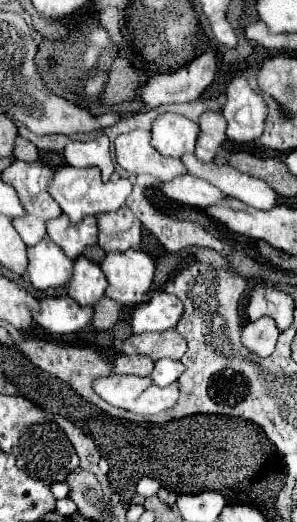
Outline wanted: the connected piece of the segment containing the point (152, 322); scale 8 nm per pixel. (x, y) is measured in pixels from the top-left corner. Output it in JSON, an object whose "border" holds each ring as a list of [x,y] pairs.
{"border":[[[163,290],[151,292],[149,300],[135,308],[133,312],[133,332],[165,332],[177,326],[183,316],[183,304],[177,296],[167,294]]]}

